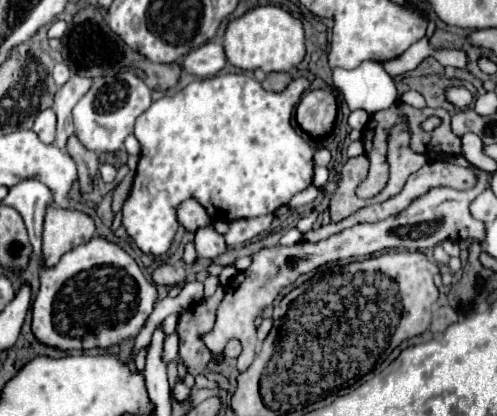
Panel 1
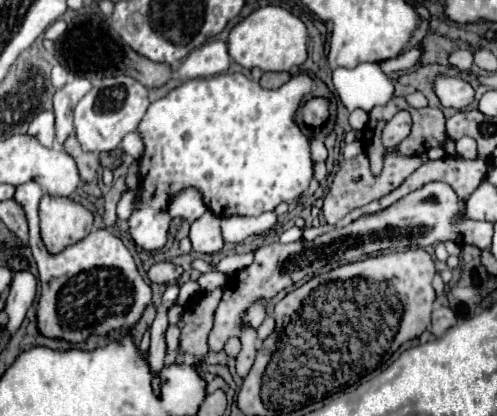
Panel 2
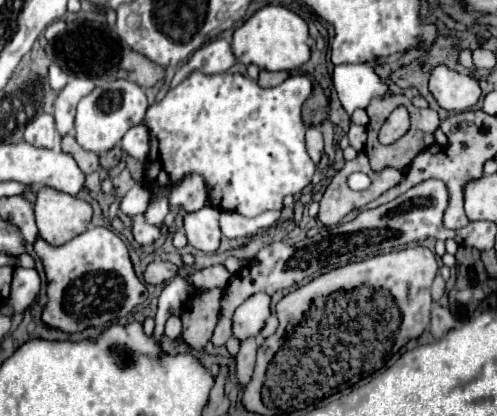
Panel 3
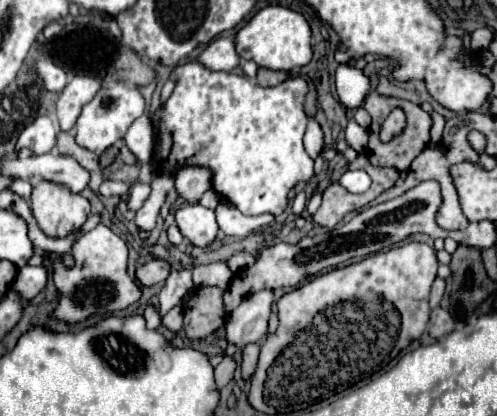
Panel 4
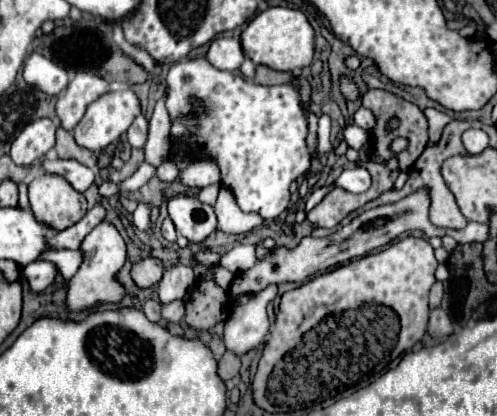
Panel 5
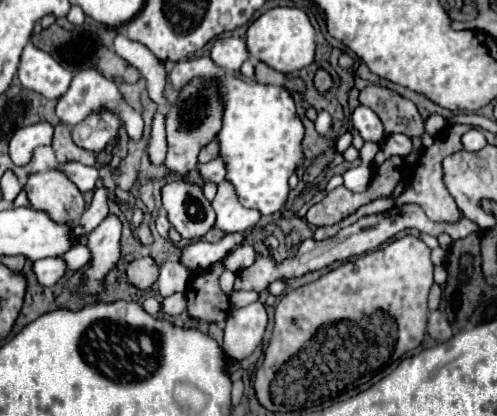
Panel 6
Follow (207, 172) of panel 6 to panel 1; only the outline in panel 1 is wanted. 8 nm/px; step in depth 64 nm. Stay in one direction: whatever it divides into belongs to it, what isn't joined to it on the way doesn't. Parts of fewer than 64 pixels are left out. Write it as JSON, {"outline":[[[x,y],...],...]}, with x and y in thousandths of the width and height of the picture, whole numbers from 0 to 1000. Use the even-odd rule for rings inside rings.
{"outline":[[[378,476],[370,481],[358,505],[354,505],[354,519],[358,519],[358,534],[378,553],[378,558],[394,558],[394,548],[419,538],[419,514],[410,505],[410,495],[390,481],[390,476]]]}

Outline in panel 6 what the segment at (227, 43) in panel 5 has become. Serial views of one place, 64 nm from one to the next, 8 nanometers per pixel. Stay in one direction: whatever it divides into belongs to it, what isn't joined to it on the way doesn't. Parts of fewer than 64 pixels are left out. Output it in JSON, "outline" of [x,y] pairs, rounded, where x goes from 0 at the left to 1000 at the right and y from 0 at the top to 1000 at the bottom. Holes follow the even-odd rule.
{"outline":[[[483,87],[439,91],[423,125],[423,139],[431,144],[431,154],[459,173],[479,173],[483,159],[499,144],[499,135],[503,130],[499,130],[495,96]]]}

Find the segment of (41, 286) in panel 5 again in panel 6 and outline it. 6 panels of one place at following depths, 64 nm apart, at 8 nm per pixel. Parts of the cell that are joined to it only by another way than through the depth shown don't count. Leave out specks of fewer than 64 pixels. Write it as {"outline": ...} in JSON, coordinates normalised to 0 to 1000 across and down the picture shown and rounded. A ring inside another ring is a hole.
{"outline":[[[85,620],[68,630],[68,654],[72,668],[85,688],[109,688],[129,659],[133,659],[133,630],[129,620]]]}

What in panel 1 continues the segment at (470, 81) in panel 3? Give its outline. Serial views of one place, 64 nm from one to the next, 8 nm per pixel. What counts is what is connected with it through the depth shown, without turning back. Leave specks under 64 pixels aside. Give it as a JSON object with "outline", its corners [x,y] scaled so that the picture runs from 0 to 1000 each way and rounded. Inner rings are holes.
{"outline":[[[901,207],[901,212],[893,212],[893,231],[918,260],[938,260],[954,240],[950,221],[942,212],[934,212],[934,207]]]}

